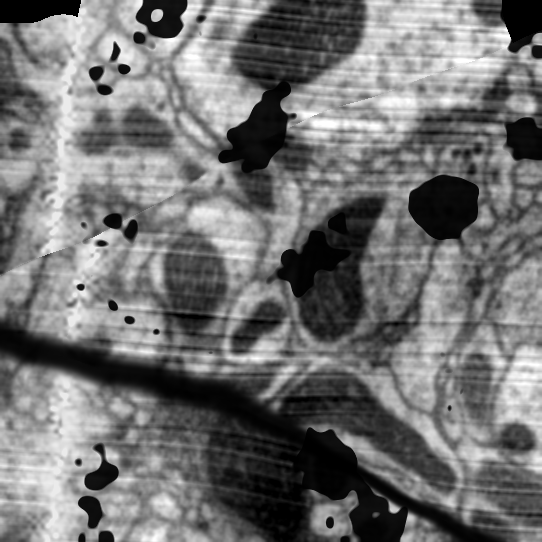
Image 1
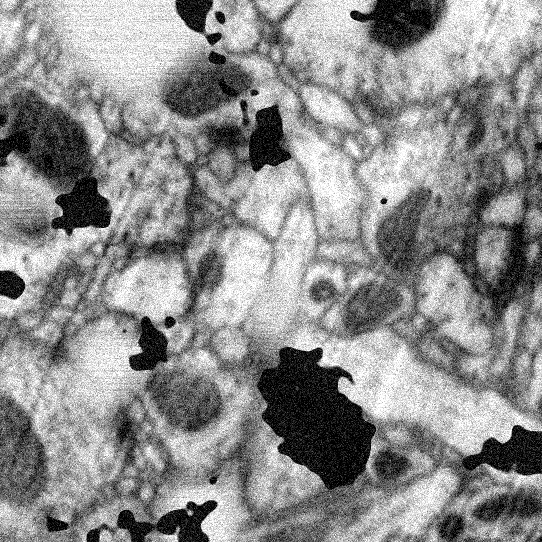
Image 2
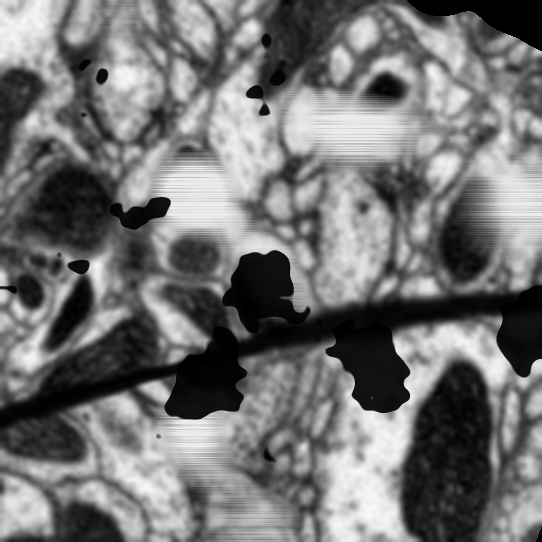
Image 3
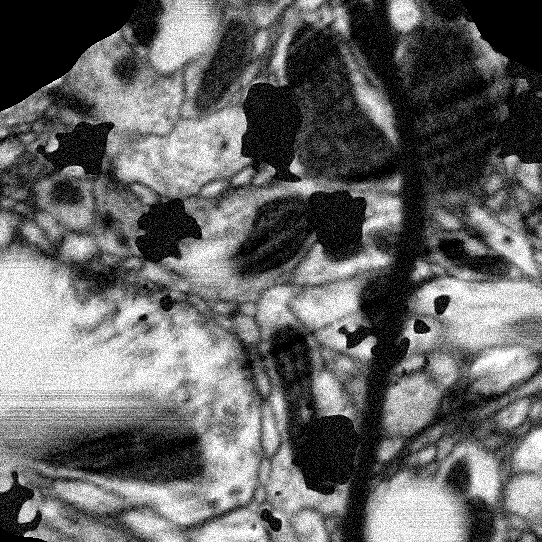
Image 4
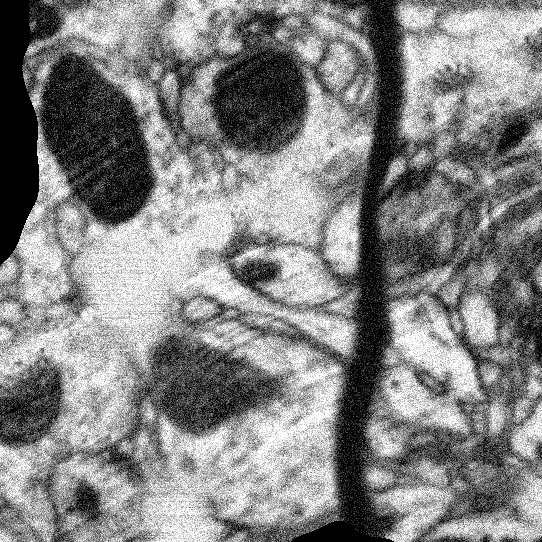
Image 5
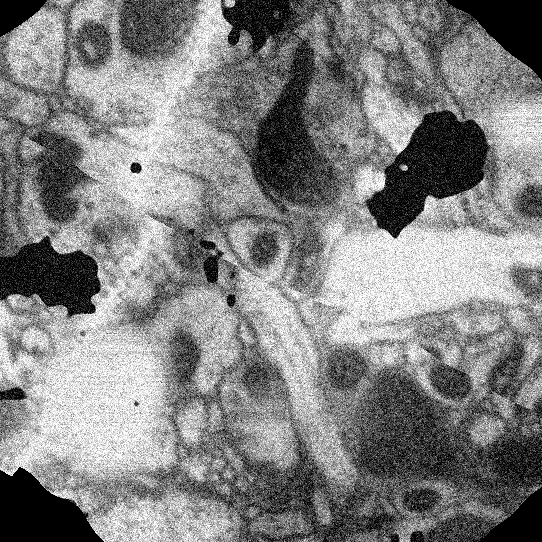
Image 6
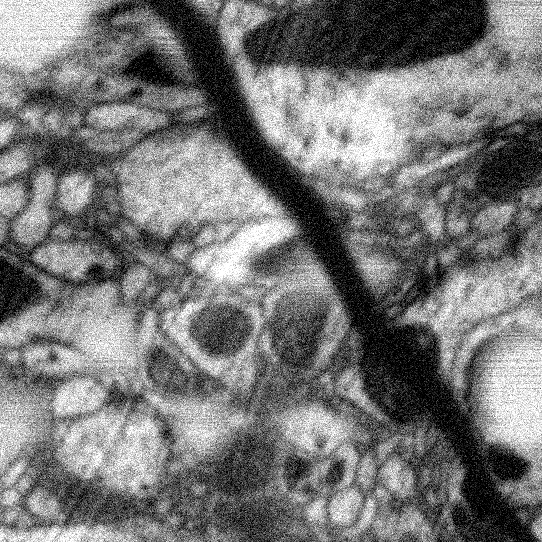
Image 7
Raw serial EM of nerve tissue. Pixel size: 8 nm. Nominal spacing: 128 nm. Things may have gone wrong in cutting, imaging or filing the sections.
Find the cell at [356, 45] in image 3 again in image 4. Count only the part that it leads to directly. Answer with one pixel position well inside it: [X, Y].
[523, 494]

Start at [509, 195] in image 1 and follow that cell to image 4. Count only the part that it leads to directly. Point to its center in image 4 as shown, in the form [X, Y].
[70, 200]

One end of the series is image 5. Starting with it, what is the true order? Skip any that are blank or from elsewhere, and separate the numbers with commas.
5, 2, 6, 1, 4, 3, 7

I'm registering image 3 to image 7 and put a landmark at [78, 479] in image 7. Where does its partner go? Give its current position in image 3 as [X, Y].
[103, 52]

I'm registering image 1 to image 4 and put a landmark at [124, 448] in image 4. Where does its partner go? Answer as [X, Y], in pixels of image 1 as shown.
[266, 38]

